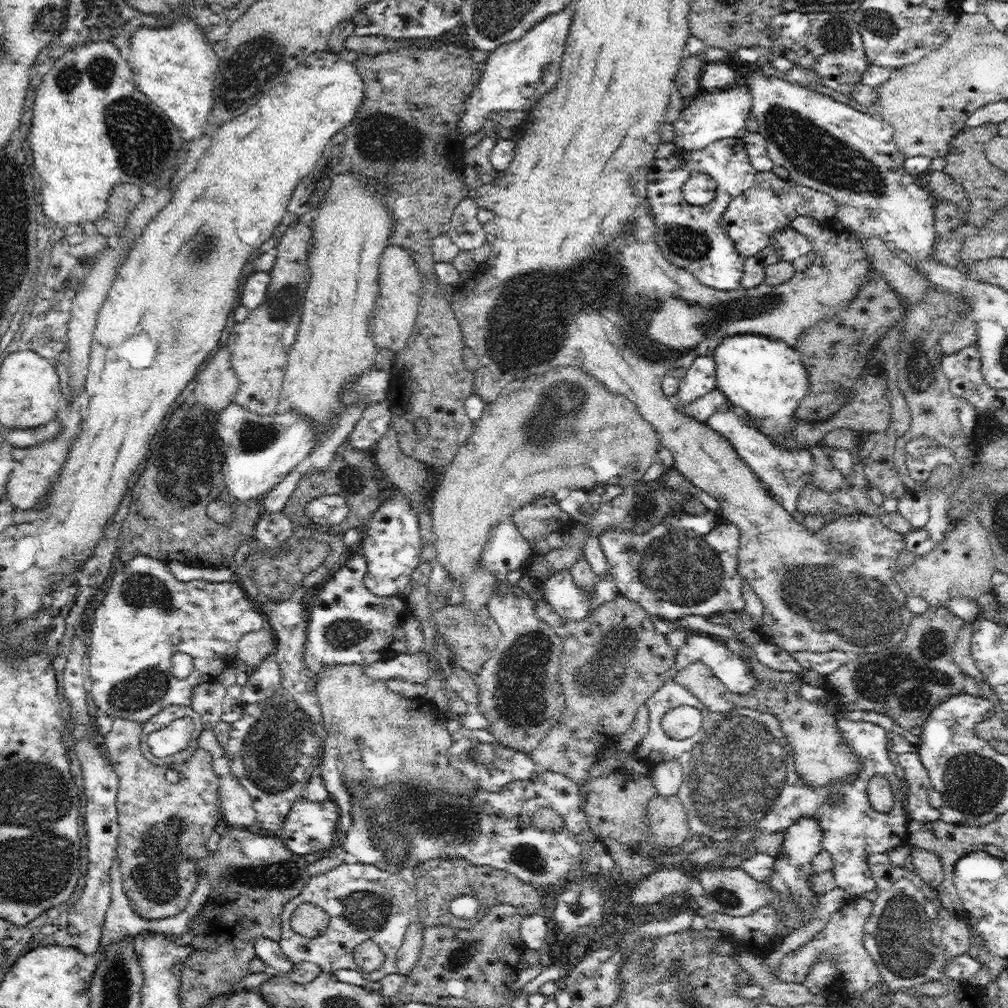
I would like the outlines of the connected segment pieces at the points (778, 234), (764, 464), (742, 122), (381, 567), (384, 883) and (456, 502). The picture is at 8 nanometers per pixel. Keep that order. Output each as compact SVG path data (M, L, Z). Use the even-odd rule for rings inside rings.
M791 226L776 230L768 245L772 245L774 252L778 253L780 261L788 262L792 262L795 258L813 250L806 236L796 232Z
M735 406L723 411L715 411L704 420L709 428L724 436L733 446L738 455L748 463L748 466L759 476L761 482L775 494L789 513L796 513L796 504L806 482L812 480L814 461L810 450L789 450L780 444L775 444L768 436L762 434L752 424L746 423L736 411Z
M739 81L728 89L702 91L698 96L687 102L678 120L673 122L676 153L702 150L708 144L722 138L741 139L747 133L746 120L751 115L752 95L746 82Z
M394 492L374 513L371 523L362 536L363 555L366 557L366 574L364 585L376 596L400 596L402 590L408 587L410 576L421 563L422 539L420 538L420 523L418 513L410 505L410 501Z
M342 863L325 873L311 875L302 892L284 905L281 915L281 936L278 942L282 952L293 963L312 962L322 968L324 973L349 968L360 972L363 978L378 982L383 976L396 973L397 954L410 926L412 908L416 903L417 894L412 878L406 874L381 869L375 864ZM303 901L321 906L329 915L330 921L326 926L326 932L316 938L302 936L290 926L296 906ZM368 938L378 944L385 956L381 968L370 973L362 971L353 957L354 948Z
M558 367L542 375L509 382L496 400L485 405L465 446L470 453L456 453L454 460L442 470L429 509L436 537L435 560L447 570L450 580L462 579L460 603L476 612L487 606L498 587L493 574L480 567L480 556L492 528L537 498L552 497L560 488L588 491L606 484L621 488L636 484L656 461L660 443L656 430L638 413L631 400L610 392L584 368Z

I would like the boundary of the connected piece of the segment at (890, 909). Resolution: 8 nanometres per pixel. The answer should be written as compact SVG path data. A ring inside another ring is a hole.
M886 853L871 855L867 864L875 878L878 897L864 928L863 943L881 972L885 990L898 992L941 980L943 976L966 981L980 970L980 961L968 954L945 962L939 910L942 904L936 889L926 884L910 866L892 865Z

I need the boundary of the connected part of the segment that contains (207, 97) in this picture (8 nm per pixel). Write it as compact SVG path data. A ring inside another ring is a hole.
M188 16L176 20L170 28L140 27L134 29L129 46L130 50L125 54L138 90L156 106L162 108L166 116L178 126L184 140L201 137L204 134L204 129L210 127L208 115L214 101L212 94L215 72L223 62L222 57L214 52L211 43L204 34L205 30L202 32L202 28L194 20L190 20Z

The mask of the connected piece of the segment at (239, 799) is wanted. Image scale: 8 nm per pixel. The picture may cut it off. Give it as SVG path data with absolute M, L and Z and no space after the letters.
M232 773L219 778L219 805L224 827L246 828L257 821L252 798Z

